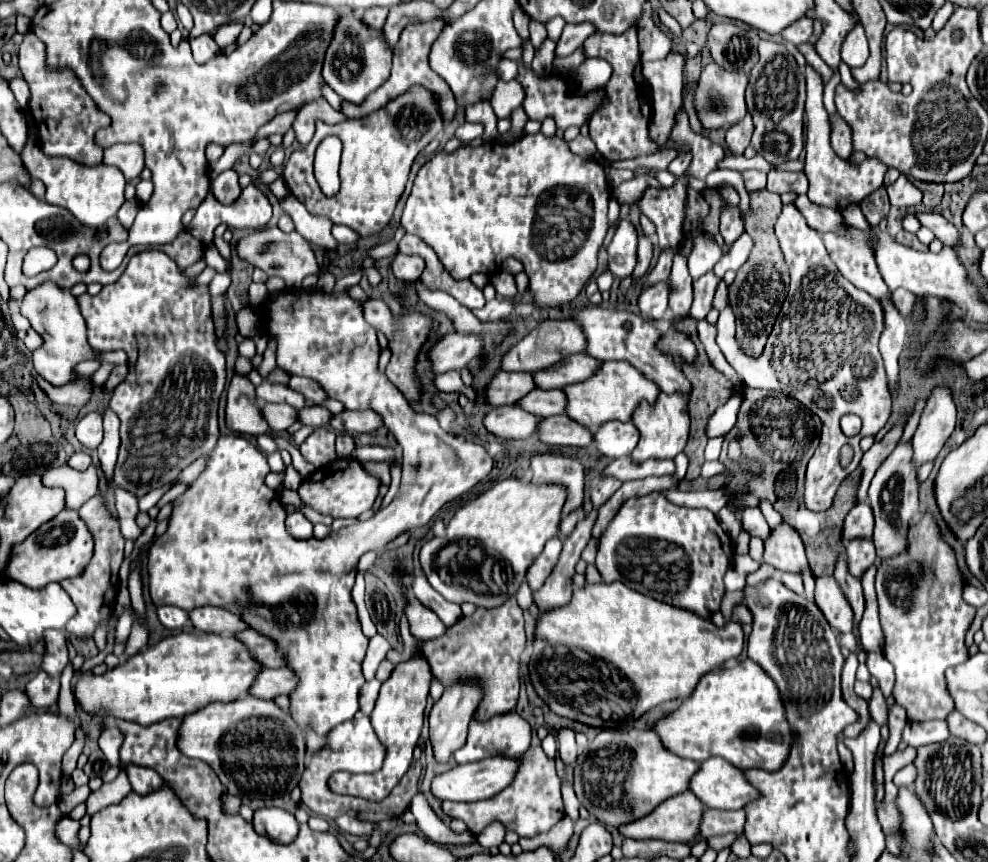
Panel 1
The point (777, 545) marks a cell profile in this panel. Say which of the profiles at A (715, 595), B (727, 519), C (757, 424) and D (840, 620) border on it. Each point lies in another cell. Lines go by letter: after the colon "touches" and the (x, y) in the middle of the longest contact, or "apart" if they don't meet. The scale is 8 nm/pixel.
A: apart
B: apart
C: touches (803, 545)
D: touches (814, 588)

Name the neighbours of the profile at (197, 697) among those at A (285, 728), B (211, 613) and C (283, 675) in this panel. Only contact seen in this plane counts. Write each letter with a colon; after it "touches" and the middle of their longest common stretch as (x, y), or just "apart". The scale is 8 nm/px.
A: touches (215, 703)
B: touches (213, 632)
C: touches (254, 681)

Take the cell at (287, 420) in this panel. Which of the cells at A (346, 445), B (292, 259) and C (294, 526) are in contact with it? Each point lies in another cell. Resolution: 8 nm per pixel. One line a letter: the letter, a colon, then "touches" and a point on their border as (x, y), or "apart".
A: apart
B: apart
C: apart

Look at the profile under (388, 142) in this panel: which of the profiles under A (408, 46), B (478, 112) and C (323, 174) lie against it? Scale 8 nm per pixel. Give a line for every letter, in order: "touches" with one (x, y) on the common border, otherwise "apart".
A: touches (400, 95)
B: apart
C: touches (339, 166)

